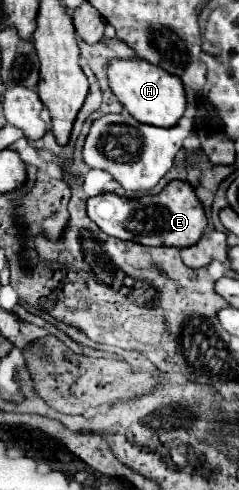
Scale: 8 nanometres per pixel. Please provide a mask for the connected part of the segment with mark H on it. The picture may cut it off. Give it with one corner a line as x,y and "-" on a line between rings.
142,57
130,59
110,59
108,61
108,83
118,101
128,109
136,121
154,127
172,127
186,111
186,93
182,81
164,69
144,61

